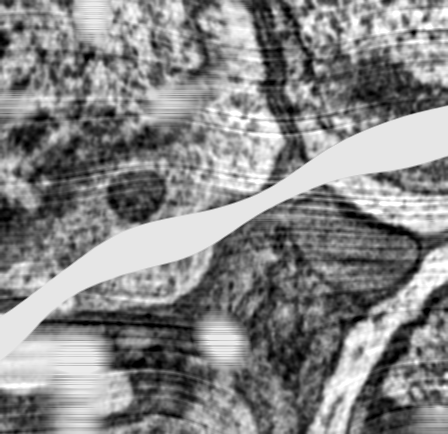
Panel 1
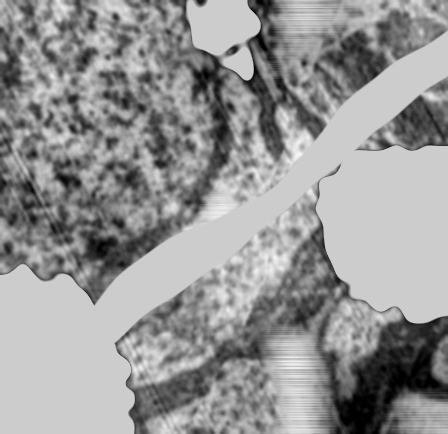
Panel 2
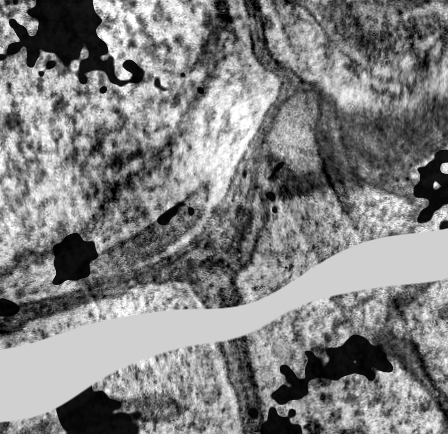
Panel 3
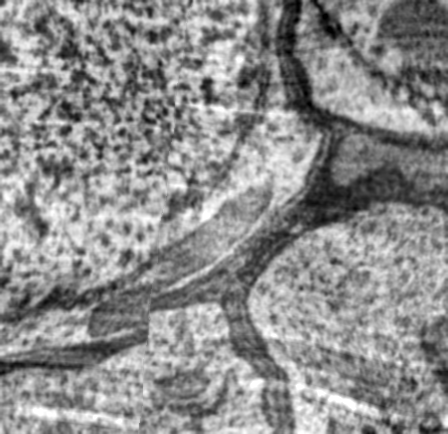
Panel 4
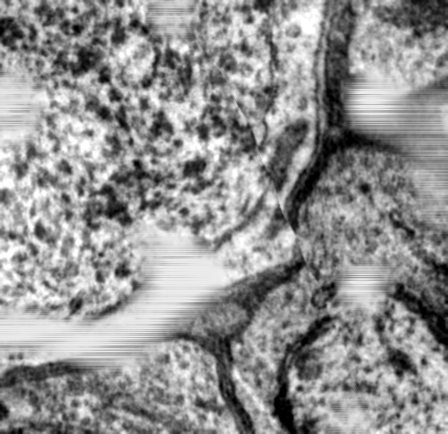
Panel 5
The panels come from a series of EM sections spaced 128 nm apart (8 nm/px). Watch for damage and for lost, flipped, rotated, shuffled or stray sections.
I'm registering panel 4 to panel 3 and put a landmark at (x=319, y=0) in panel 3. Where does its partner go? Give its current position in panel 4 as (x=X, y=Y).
(x=354, y=45)

